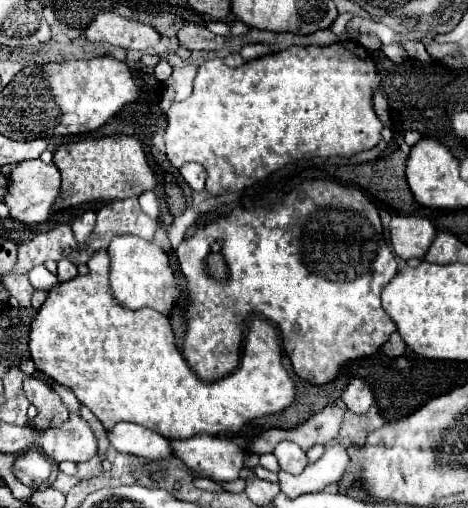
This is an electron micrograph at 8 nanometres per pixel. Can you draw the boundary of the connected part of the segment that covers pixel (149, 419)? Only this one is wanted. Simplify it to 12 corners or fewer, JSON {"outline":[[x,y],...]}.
{"outline":[[109,252],[49,290],[37,370],[105,430],[237,432],[293,402],[274,324],[203,382],[167,316],[113,300]]}

